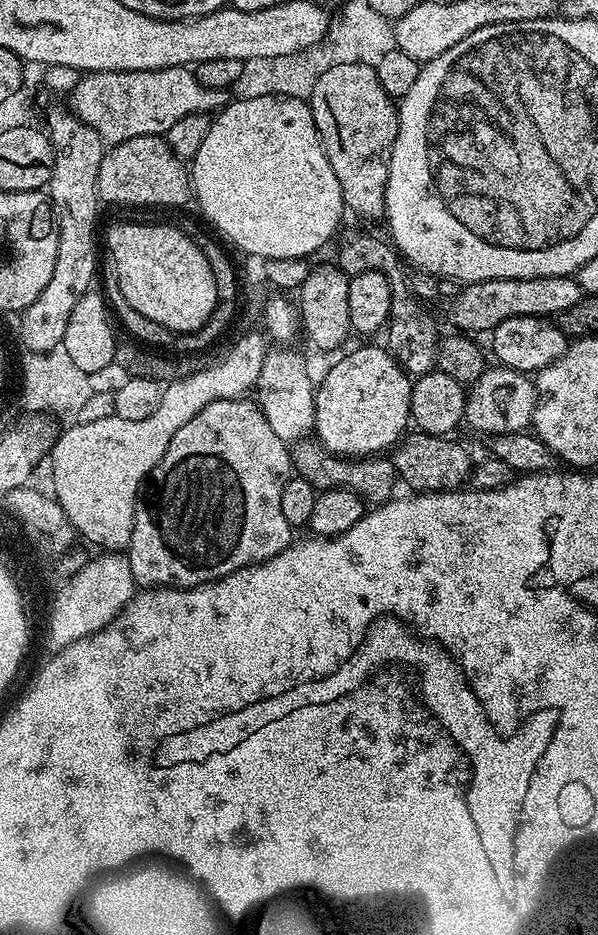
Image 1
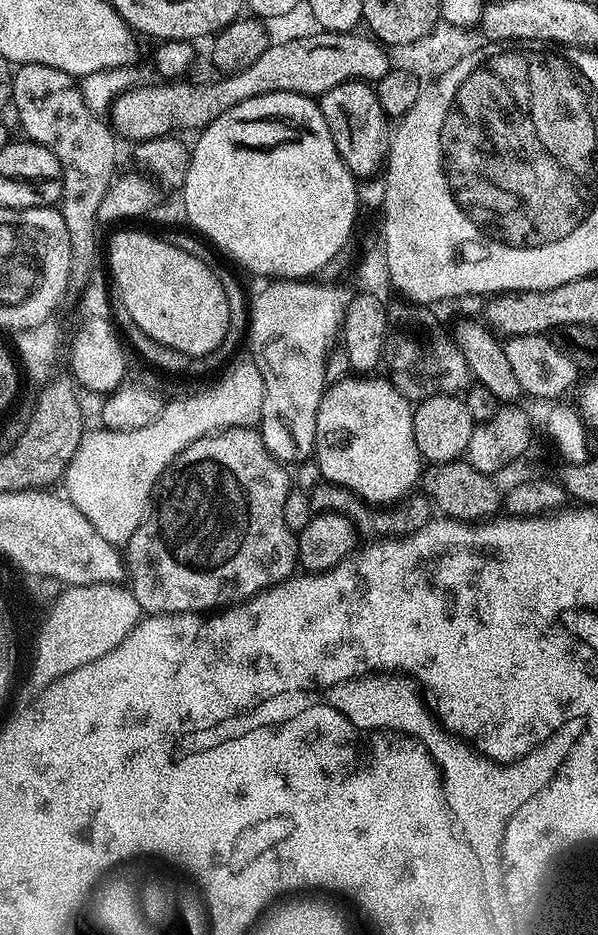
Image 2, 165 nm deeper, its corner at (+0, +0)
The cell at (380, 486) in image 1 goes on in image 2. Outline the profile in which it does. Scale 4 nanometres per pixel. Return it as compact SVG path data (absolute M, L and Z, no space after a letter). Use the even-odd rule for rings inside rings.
M320 482L316 489L311 489L308 501L313 513L333 512L344 515L356 527L361 537L372 542L395 540L397 536L414 534L422 526L426 526L434 518L434 505L427 495L409 495L407 498L388 507L367 504L358 494L346 490L337 484Z

